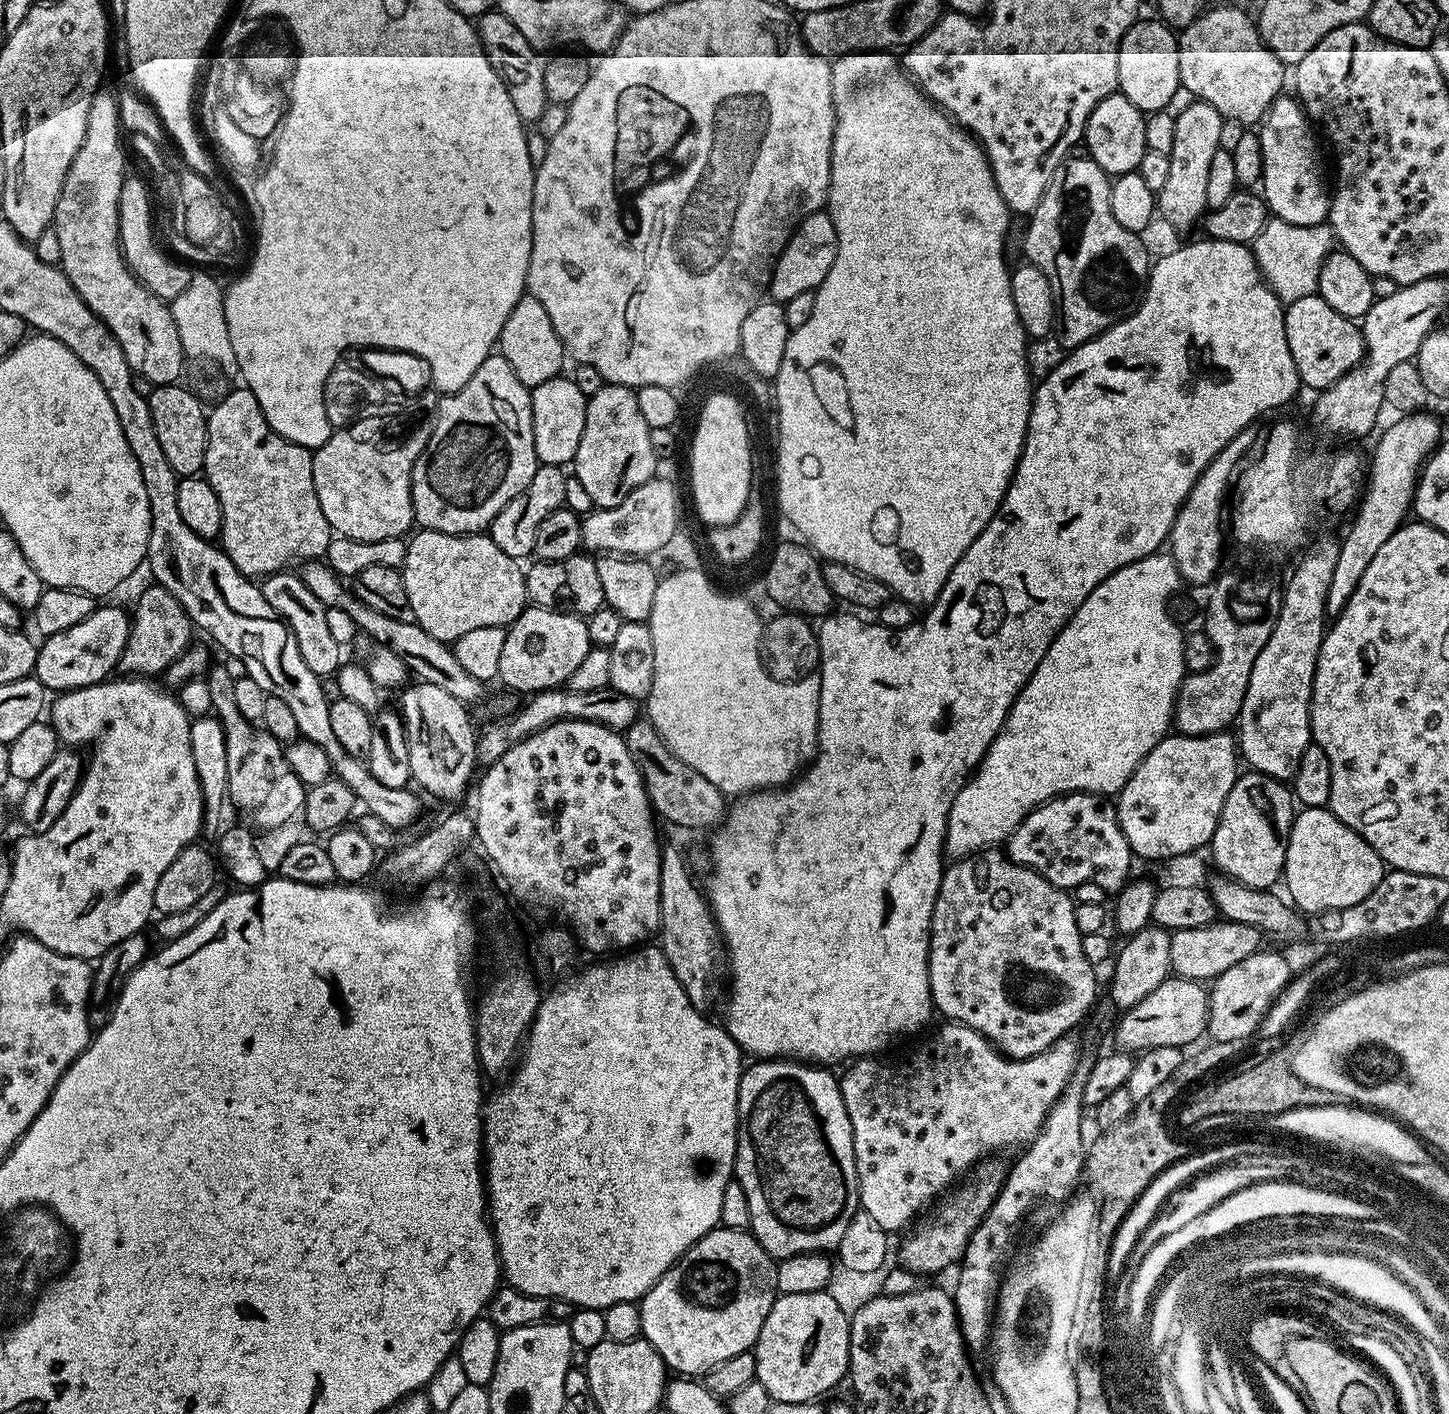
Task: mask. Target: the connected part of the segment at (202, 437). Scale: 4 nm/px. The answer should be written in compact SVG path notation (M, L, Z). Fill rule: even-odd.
M180 382L157 384L147 397L154 430L158 430L158 442L166 454L166 462L170 462L180 478L197 475L203 469L208 437L208 412L200 405L199 398L182 385Z

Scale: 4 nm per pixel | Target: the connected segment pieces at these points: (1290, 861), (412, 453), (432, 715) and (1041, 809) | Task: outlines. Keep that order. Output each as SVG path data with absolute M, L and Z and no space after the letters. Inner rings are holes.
M1301 807L1293 815L1282 884L1288 887L1291 903L1301 913L1331 913L1354 906L1354 902L1362 902L1382 882L1385 871L1386 865L1379 854L1327 807Z
M420 424L420 432L415 434L410 434L412 444L386 454L366 446L366 438L356 437L352 430L336 430L322 447L313 451L314 490L333 533L362 542L378 542L403 537L404 531L413 527L412 488L406 488L406 484L412 484L410 460L424 452L428 424Z
M409 683L399 693L398 713L403 720L406 742L409 744L411 779L420 783L440 800L460 800L473 783L472 771L478 768L476 759L477 729L472 729L469 709L454 694L446 694L433 684Z
M1067 792L1064 796L1055 796L1053 800L1032 809L1008 837L1006 854L1016 864L1042 874L1054 886L1075 890L1083 884L1094 884L1110 896L1116 895L1127 884L1131 875L1130 864L1134 862L1129 843L1118 826L1115 805L1105 797L1090 792Z

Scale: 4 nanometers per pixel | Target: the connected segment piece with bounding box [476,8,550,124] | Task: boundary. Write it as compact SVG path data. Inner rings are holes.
M492 9L477 17L476 25L487 60L507 87L507 93L510 94L511 102L519 112L520 120L525 124L539 123L550 101L544 86L545 65L539 60L537 49L530 46L518 28L499 9Z

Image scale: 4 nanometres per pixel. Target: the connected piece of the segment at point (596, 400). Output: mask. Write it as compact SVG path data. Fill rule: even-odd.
M604 383L598 394L588 397L586 426L574 461L578 482L590 493L596 508L618 506L638 486L657 475L658 461L650 446L650 428L638 411L638 398L633 389L621 384Z

